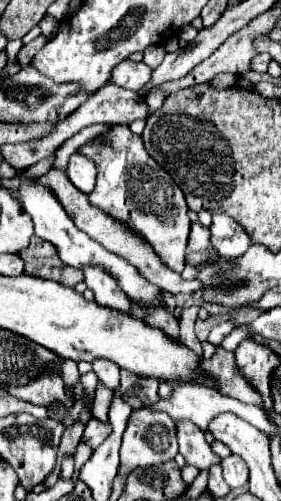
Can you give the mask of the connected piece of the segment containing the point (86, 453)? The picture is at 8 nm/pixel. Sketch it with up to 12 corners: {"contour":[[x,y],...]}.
{"contour":[[80,442],[73,454],[75,471],[71,481],[79,479],[82,465],[91,457],[93,451]]}

